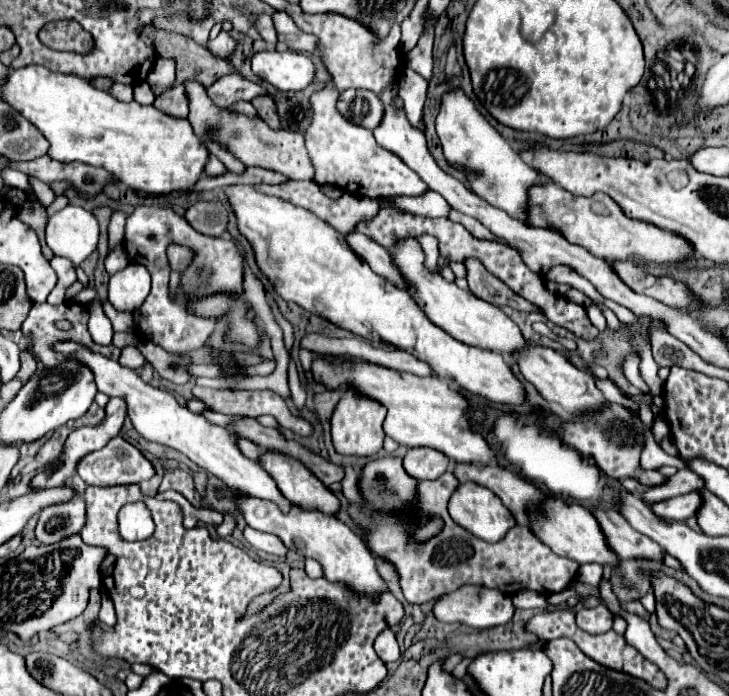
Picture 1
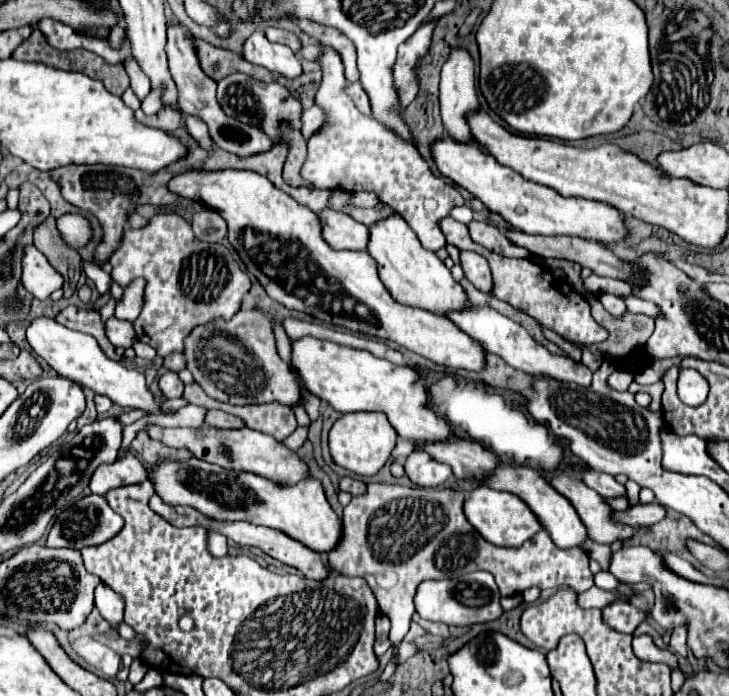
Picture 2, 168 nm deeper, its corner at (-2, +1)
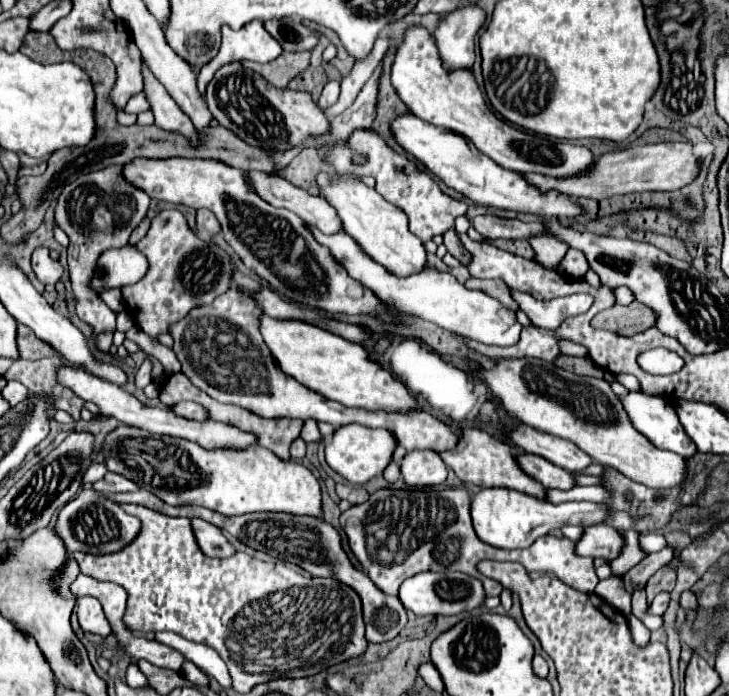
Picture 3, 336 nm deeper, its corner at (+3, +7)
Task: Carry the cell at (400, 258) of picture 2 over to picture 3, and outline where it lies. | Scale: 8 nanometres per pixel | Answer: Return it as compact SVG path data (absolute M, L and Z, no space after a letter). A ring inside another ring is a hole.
M321 173L319 177L321 195L337 209L337 215L343 221L345 233L349 233L357 245L369 253L369 257L383 265L389 273L397 277L409 277L411 273L421 273L427 265L427 253L423 243L407 229L407 215L403 209L385 201L375 189L357 181L357 177L339 177L337 183L329 181L329 175Z

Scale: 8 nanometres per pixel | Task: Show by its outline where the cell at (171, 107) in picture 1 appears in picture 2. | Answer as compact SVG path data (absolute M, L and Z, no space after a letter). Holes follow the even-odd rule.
M170 107L160 109L160 113L154 115L154 117L144 117L142 109L134 111L134 115L136 115L136 119L140 123L148 123L148 127L158 127L158 129L168 131L168 133L182 127L182 115L178 111L174 111L174 109L170 109Z

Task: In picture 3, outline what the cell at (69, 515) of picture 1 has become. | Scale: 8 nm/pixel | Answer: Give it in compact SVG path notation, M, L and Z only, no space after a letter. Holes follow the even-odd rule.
M81 489L79 495L69 501L55 523L55 533L65 543L67 551L85 551L85 553L111 553L123 549L127 541L131 541L139 529L141 521L137 517L127 515L117 503L113 503L105 493L95 489Z

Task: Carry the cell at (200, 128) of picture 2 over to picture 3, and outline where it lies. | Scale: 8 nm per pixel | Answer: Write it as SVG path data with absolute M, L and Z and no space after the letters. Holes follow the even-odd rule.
M253 21L249 25L243 25L239 31L233 31L229 27L223 29L223 43L219 53L213 57L213 61L205 63L199 69L197 75L197 89L201 99L205 99L205 89L213 77L213 73L231 61L257 61L257 63L269 63L275 61L283 53L281 45L269 37L261 21Z

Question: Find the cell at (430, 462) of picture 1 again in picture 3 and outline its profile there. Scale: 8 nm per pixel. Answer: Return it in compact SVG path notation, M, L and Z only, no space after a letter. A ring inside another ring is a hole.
M409 451L401 461L401 475L409 487L441 485L447 479L447 465L439 453Z

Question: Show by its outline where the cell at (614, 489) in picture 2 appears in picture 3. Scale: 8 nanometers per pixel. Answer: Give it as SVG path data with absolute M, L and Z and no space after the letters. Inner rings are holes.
M519 425L513 431L507 431L511 441L521 447L525 453L533 453L539 455L551 463L555 463L557 467L563 467L565 471L571 473L581 473L583 469L587 469L593 459L583 453L581 449L577 449L577 445L573 445L571 441L559 439L559 437L549 437L537 429L529 429L527 425Z

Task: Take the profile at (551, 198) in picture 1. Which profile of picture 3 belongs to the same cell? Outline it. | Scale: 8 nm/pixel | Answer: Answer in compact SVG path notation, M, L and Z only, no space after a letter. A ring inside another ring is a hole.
M415 115L397 117L393 121L393 135L395 135L397 143L407 153L411 153L415 159L419 159L435 177L439 177L447 187L469 197L473 203L479 203L485 207L507 209L513 213L531 213L531 215L543 217L545 221L575 219L581 213L585 213L571 195L559 193L555 189L541 193L541 189L531 185L529 181L525 181L525 177L521 177L521 173L503 169L495 161L485 157L481 151L477 151L475 145L467 137L449 133L445 129L437 129L435 125L429 125L427 121L421 121Z

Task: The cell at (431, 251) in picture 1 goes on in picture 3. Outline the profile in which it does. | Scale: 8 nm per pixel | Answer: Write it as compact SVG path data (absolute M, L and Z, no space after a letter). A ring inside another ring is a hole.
M355 129L345 139L345 143L319 149L317 153L325 163L329 163L343 177L349 177L349 175L371 175L371 177L375 177L377 193L381 193L383 199L401 207L407 213L409 231L413 231L413 235L417 235L423 243L433 239L435 235L443 235L447 229L453 227L455 217L459 217L467 211L467 203L453 199L451 195L443 193L441 187L437 185L437 181L427 171L419 169L413 161L409 161L407 157L393 151L377 131ZM353 157L363 157L365 161L353 163Z

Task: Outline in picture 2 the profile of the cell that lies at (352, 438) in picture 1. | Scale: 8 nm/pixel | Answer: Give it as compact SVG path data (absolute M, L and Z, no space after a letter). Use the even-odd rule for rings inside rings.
M346 413L330 429L330 455L336 465L340 465L360 477L372 477L390 459L390 453L396 447L396 439L398 439L398 435L396 435L394 427L390 427L390 423L386 421L386 415L382 415L382 413Z

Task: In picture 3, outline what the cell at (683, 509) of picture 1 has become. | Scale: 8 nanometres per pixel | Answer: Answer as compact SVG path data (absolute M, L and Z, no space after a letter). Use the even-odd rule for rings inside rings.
M481 489L471 497L471 517L473 517L473 527L477 537L501 549L525 549L537 537L557 531L565 525L583 525L583 527L601 525L607 523L611 515L613 511L605 503L569 501L569 503L555 505L513 489Z

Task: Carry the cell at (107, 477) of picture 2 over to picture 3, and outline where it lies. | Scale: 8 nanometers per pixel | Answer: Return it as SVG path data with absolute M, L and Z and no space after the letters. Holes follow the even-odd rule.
M107 471L103 479L93 483L93 489L101 493L123 493L123 491L137 491L137 485L119 473Z

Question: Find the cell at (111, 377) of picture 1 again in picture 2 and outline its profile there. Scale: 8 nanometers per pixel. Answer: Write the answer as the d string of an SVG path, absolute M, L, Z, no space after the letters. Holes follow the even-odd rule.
M44 315L30 321L30 325L26 329L26 337L28 337L30 347L36 351L36 355L40 355L58 375L68 377L72 381L78 381L80 385L92 389L98 395L106 395L112 403L118 403L122 407L134 407L134 409L142 409L142 411L154 413L154 415L162 413L158 409L160 401L156 401L152 397L152 393L148 391L144 375L138 369L124 367L120 361L110 361L102 353L102 349L94 337L90 337L86 333L72 331L72 329L60 325L58 321L44 317Z

